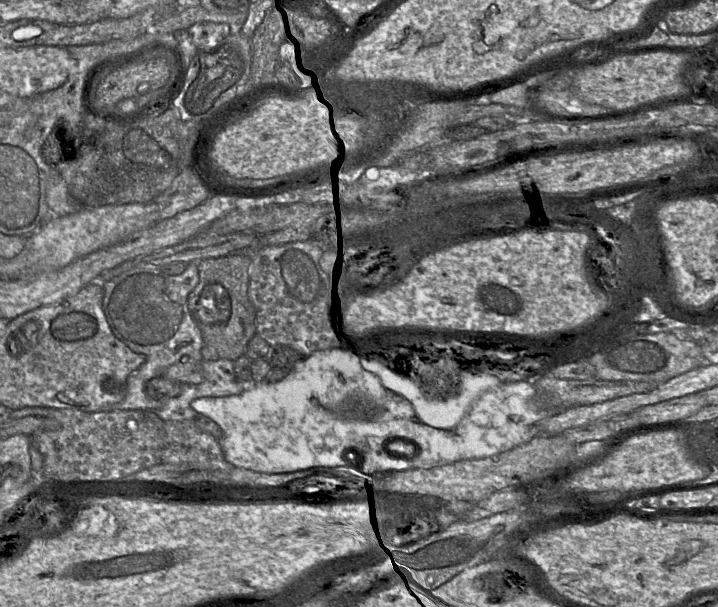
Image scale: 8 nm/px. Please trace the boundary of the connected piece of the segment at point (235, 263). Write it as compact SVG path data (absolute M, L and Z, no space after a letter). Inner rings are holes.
M229 255L198 262L198 283L187 298L189 313L202 334L204 345L212 348L219 359L232 362L244 355L249 341L254 337L253 310L247 298L248 258L249 255Z

